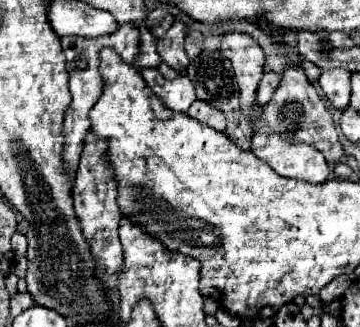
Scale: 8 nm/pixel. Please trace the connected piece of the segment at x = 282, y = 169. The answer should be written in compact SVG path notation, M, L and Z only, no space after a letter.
M255 133L251 151L265 161L277 175L305 179L309 183L325 183L329 167L321 151L307 143L289 143L275 133Z

